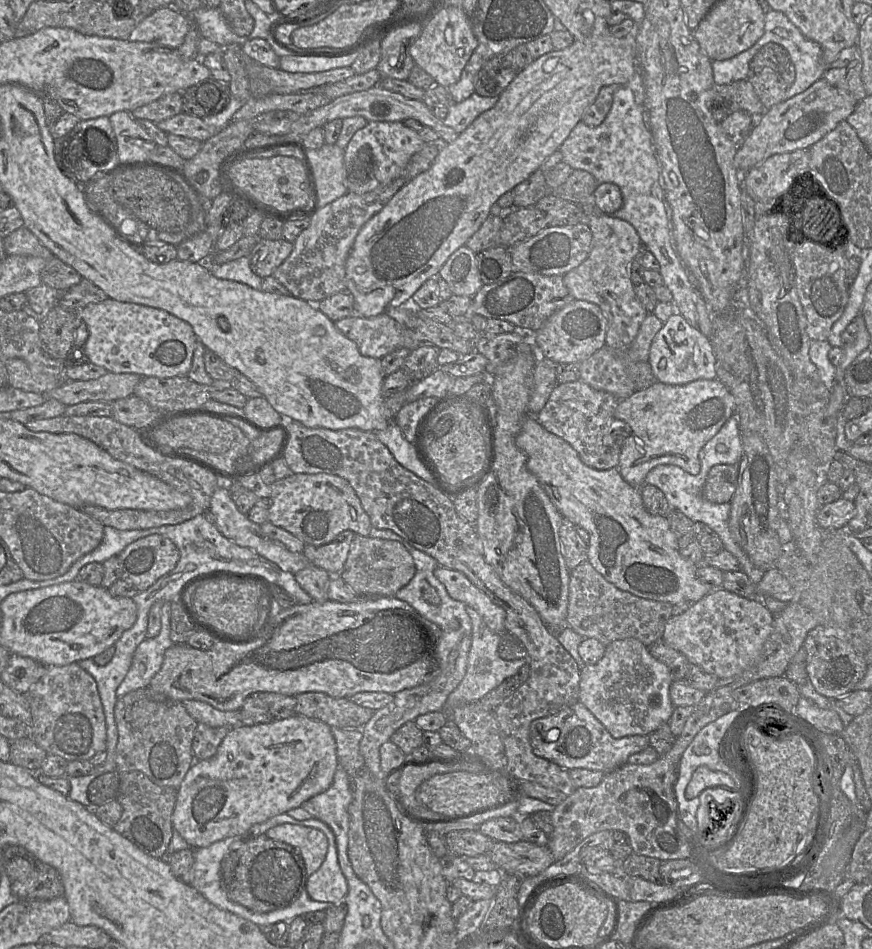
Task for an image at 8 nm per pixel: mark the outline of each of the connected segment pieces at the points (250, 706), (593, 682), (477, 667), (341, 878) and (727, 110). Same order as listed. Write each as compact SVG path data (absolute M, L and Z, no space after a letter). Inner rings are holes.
M274 692L253 693L240 709L240 725L253 726L289 718L296 714L296 704L296 696Z
M626 638L606 646L603 657L596 664L584 664L580 668L578 702L593 714L613 738L633 735L648 736L663 723L669 722L672 716L675 708L669 693L672 682L668 667L655 659L648 647L635 638Z
M466 606L466 610L472 623L472 643L468 654L466 674L458 686L448 695L442 709L447 716L447 721L455 708L478 701L505 679L516 674L522 666L528 664L527 657L510 661L503 660L498 654L502 634L491 631L479 613L472 607Z
M286 813L273 817L274 827L284 823L316 828L325 834L328 840L326 858L320 868L308 877L306 890L315 901L329 902L333 905L344 903L348 884L338 862L335 835L332 829L316 818L296 820Z
M748 79L717 86L712 104L712 111L715 114L712 116L720 124L737 110L746 111L755 119L765 112L765 107Z

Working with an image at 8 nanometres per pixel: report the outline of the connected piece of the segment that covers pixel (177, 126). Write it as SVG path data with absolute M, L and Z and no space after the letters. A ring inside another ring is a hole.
M184 112L155 124L167 134L197 139L201 142L205 142L221 131L215 126L206 124L202 118Z

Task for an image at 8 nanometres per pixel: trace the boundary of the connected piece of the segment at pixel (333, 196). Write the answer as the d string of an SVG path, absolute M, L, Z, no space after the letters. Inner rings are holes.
M325 143L319 149L307 149L307 156L317 209L324 207L348 192L344 149L336 144L329 145Z

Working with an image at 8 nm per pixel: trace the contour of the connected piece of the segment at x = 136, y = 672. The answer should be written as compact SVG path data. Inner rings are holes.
M164 602L161 608L161 628L153 638L143 640L135 650L131 667L124 680L116 690L116 696L149 687L152 678L160 671L167 649L172 647L171 635L171 604Z

